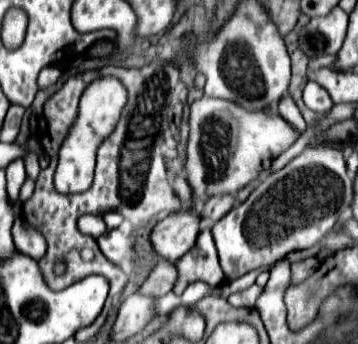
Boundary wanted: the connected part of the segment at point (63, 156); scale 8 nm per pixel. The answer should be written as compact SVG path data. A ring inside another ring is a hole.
M101 78L85 88L85 92L81 96L81 104L79 104L77 126L73 126L73 132L69 132L69 136L59 152L55 188L61 194L81 193L91 186L94 178L97 144L101 144L103 136L109 136L109 132L115 128L121 108L125 106L125 100L127 100L127 92L117 78Z

